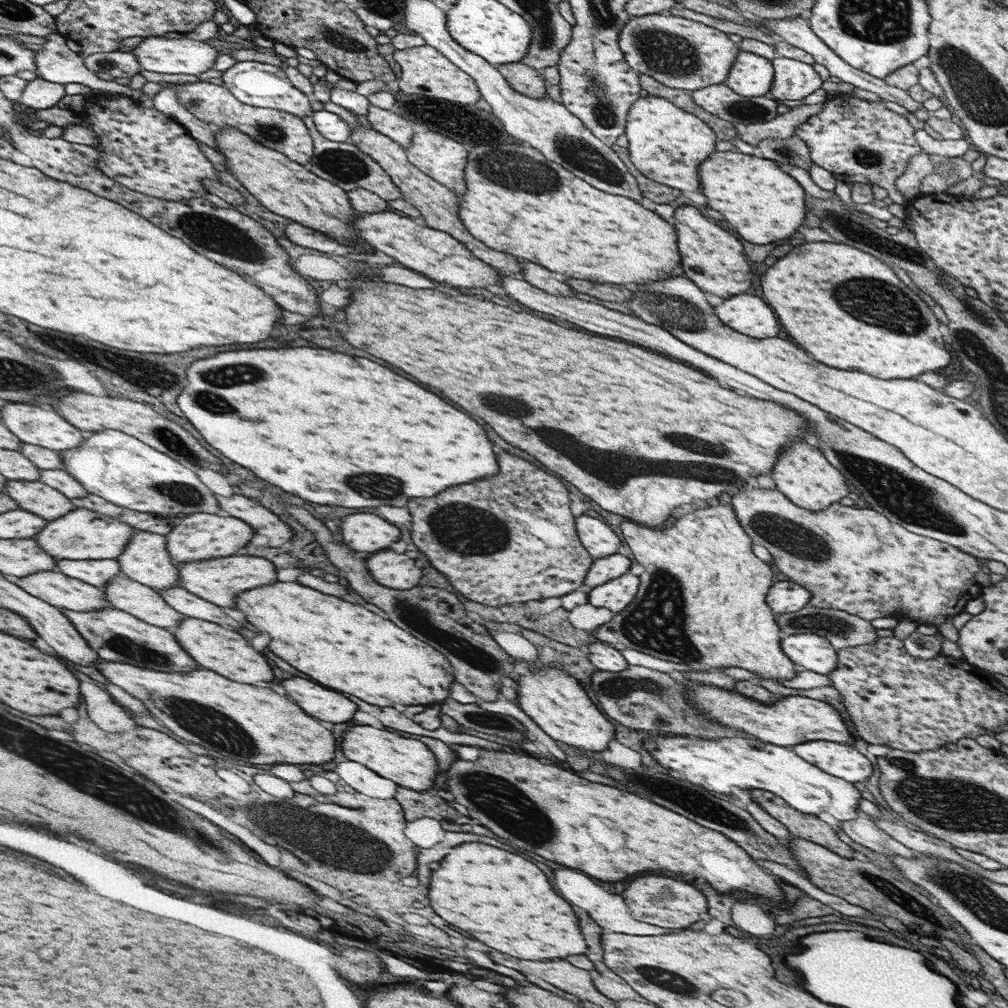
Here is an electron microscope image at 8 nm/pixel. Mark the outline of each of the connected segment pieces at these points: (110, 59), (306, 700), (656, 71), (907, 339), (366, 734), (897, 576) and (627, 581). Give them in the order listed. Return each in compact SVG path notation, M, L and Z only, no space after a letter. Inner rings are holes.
M106 52L90 54L83 58L83 63L94 74L104 72L114 78L132 78L142 69L136 55L130 52Z
M304 678L284 680L282 688L286 690L288 698L292 698L292 702L300 702L308 714L324 722L348 722L356 712L356 704L346 696Z
M660 13L630 16L620 31L619 47L624 53L626 62L636 72L646 73L664 86L692 92L724 83L739 53L738 44L732 42L725 32L706 26L701 22L672 15L660 15Z
M808 242L796 246L762 276L762 292L788 334L807 354L812 354L826 366L837 370L863 371L888 380L914 379L950 364L951 356L939 330L940 322L931 308L898 279L892 266L854 246L840 242Z
M352 726L352 728L348 728L344 732L340 750L348 760L354 760L354 762L373 770L378 776L415 791L422 792L432 788L436 773L440 772L432 751L415 736L396 735L392 732L386 732L386 730L372 728L372 726Z
M776 487L773 489L763 488L745 488L735 491L732 495L733 510L743 526L746 534L752 539L753 544L758 544L767 548L773 556L773 564L778 567L780 572L792 578L796 584L803 586L811 592L811 601L809 605L815 608L826 608L838 611L843 611L866 620L874 620L874 618L884 617L900 617L903 619L913 620L922 624L932 624L931 621L936 617L955 617L957 614L964 612L967 602L972 599L978 599L983 594L983 587L975 582L974 574L980 572L980 564L978 558L971 554L966 554L962 550L958 550L955 546L934 540L933 538L926 538L919 534L914 534L906 530L904 526L896 524L888 520L883 514L872 510L869 507L858 506L844 506L838 502L832 503L827 509L816 511L806 510L791 500L788 500Z
M628 572L594 587L587 594L588 603L595 608L608 608L615 613L622 612L630 602L633 602L639 586L639 577Z

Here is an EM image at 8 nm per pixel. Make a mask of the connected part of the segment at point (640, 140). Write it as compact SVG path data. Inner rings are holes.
M649 94L632 103L626 118L630 160L650 180L686 192L700 192L698 165L716 151L717 134L695 114Z

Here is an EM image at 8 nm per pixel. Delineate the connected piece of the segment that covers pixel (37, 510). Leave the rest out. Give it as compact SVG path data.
M7 480L1 492L11 495L19 503L20 509L40 515L49 522L64 517L75 509L67 495L39 480Z

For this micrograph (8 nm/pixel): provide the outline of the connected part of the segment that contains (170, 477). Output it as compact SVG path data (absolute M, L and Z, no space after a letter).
M114 429L92 432L82 445L58 453L64 464L64 471L71 474L90 494L102 497L113 505L167 517L173 521L194 513L221 513L218 498L200 481L195 472L182 466L171 455L148 446L135 435Z

